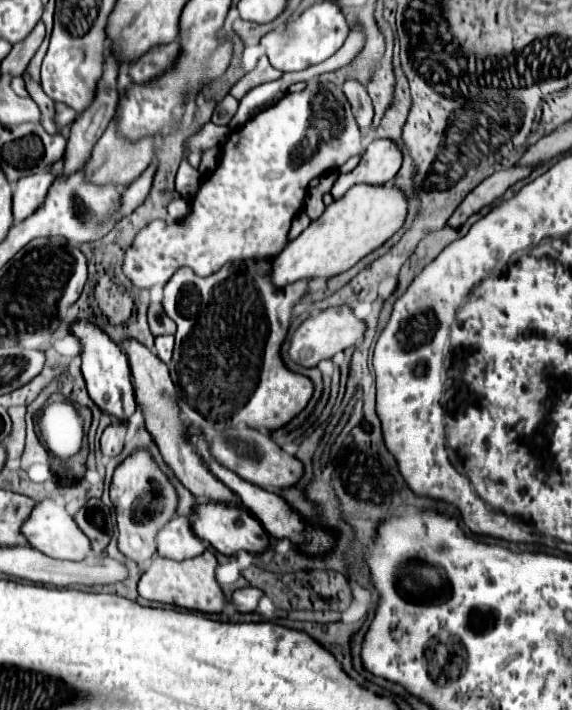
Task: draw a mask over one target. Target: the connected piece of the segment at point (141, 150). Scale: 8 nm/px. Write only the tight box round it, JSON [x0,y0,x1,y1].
[81,123,155,191]

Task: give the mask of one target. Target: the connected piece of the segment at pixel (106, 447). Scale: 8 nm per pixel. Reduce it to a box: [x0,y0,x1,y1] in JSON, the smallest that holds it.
[101,423,127,457]

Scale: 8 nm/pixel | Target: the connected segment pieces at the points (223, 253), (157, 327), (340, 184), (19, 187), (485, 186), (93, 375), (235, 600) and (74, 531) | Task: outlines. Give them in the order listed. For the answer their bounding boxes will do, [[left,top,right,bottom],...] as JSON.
[[123,83,361,289],[149,303,175,335],[331,139,401,199],[13,171,55,221],[449,165,535,227],[73,323,137,423],[231,587,263,613],[21,499,91,561]]

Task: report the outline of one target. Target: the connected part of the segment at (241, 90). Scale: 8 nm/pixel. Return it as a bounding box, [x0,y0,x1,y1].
[231,55,283,99]

